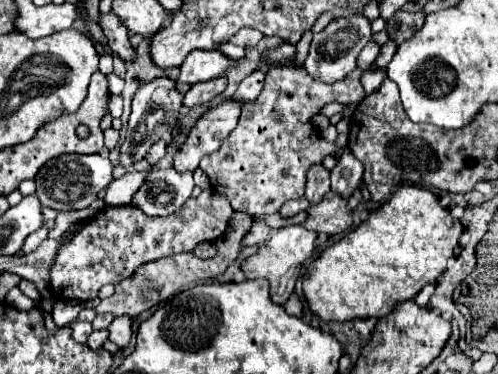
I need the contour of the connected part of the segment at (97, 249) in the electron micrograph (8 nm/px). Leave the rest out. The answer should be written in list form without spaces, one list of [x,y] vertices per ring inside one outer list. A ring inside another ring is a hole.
[[[215,189],[203,191],[199,197],[187,199],[179,215],[149,217],[133,205],[105,207],[99,215],[87,221],[71,243],[63,245],[51,265],[51,293],[55,299],[95,299],[99,289],[107,283],[129,279],[141,265],[163,259],[175,253],[189,253],[203,241],[219,239],[233,215],[229,201]]]

